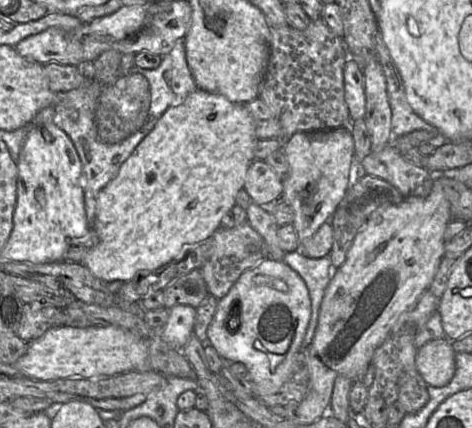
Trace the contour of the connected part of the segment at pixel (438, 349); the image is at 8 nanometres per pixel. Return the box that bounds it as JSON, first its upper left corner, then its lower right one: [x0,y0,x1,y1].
[416,339,456,387]

